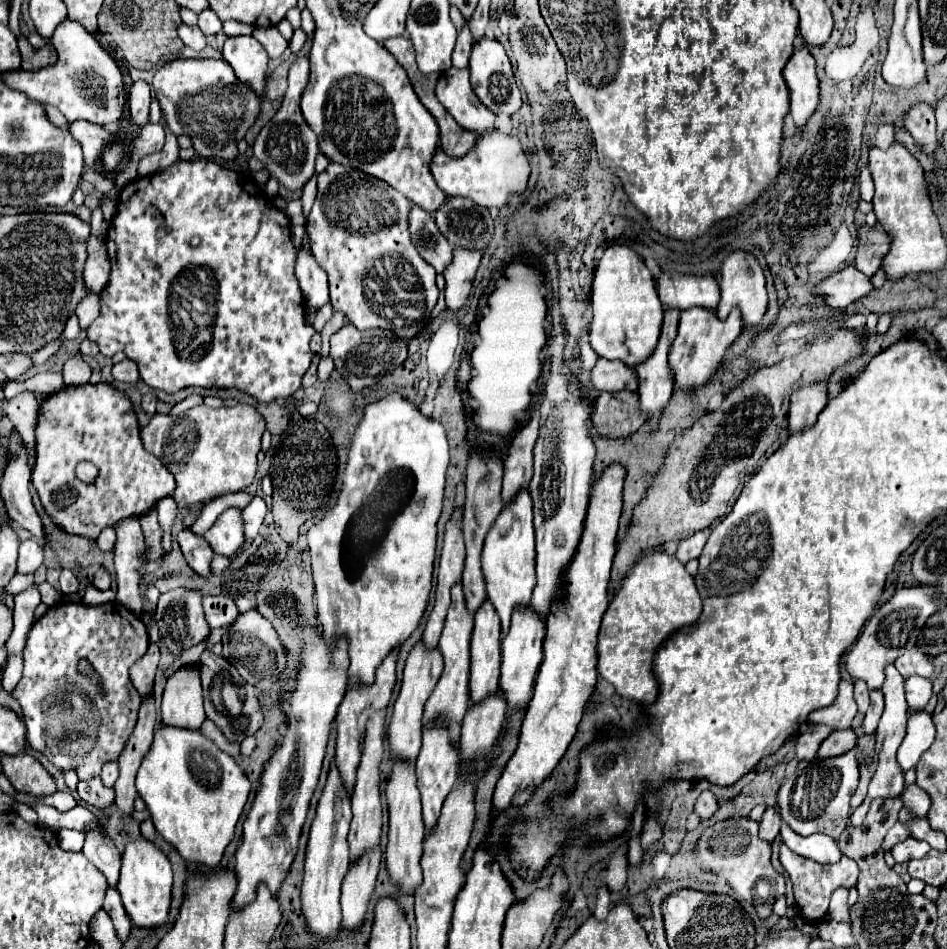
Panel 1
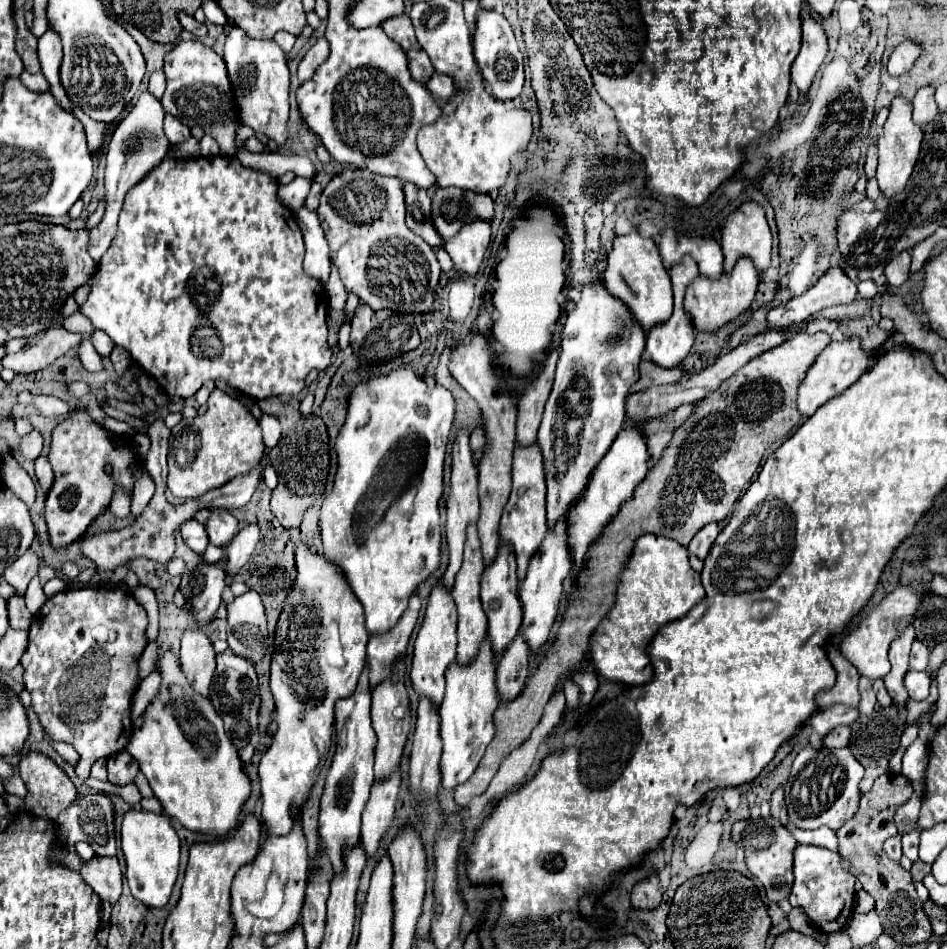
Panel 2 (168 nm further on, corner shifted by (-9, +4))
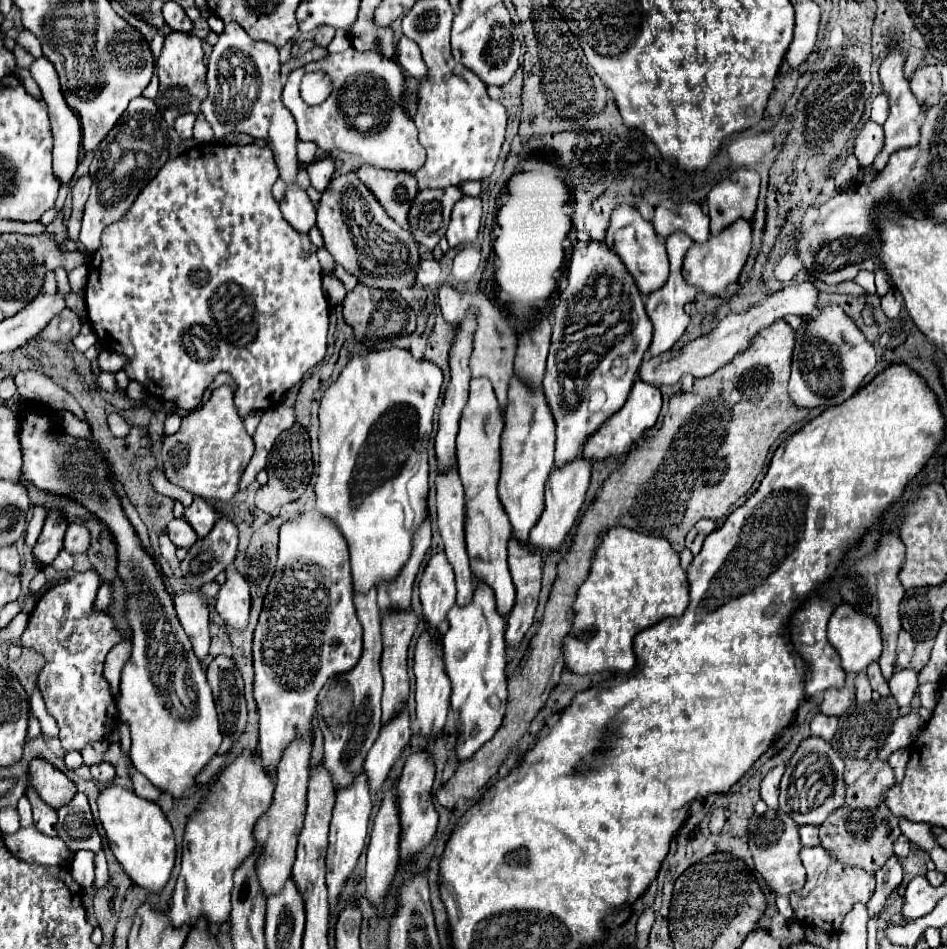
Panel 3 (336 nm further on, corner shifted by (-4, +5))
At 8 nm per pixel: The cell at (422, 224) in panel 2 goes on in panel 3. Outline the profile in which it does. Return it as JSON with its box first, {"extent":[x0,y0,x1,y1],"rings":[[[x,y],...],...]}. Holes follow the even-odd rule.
{"extent":[357,166,417,228],"rings":[[[361,166],[357,172],[359,180],[375,192],[375,198],[379,204],[383,204],[385,212],[401,226],[409,228],[407,224],[407,212],[411,200],[417,196],[417,180],[415,176],[407,172],[395,172],[395,170],[383,170],[375,166]]]}

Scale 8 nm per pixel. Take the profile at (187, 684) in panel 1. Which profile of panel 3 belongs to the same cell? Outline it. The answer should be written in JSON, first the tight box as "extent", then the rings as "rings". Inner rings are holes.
{"extent":[175,582,219,660],"rings":[[[217,582],[203,584],[199,590],[175,594],[175,610],[179,622],[193,642],[193,652],[203,660],[209,654],[209,598],[219,592]]]}

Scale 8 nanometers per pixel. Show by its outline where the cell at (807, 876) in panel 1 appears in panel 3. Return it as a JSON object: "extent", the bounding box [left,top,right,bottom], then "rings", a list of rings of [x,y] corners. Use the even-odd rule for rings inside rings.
{"extent":[789,844,875,932],"rings":[[[821,844],[803,848],[801,860],[807,870],[807,884],[803,890],[793,892],[789,896],[795,918],[799,922],[811,924],[825,932],[837,932],[841,928],[843,918],[853,910],[855,904],[867,904],[867,900],[871,900],[875,890],[875,878],[873,874],[863,872],[863,868],[839,864],[839,860],[835,860],[835,856],[831,856]]]}

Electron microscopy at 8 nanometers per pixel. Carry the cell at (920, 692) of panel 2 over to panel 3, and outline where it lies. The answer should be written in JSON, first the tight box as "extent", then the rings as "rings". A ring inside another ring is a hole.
{"extent":[889,668,917,706],"rings":[[[905,668],[893,674],[889,680],[889,688],[891,688],[891,696],[895,698],[895,702],[899,706],[907,706],[917,690],[917,672]]]}

